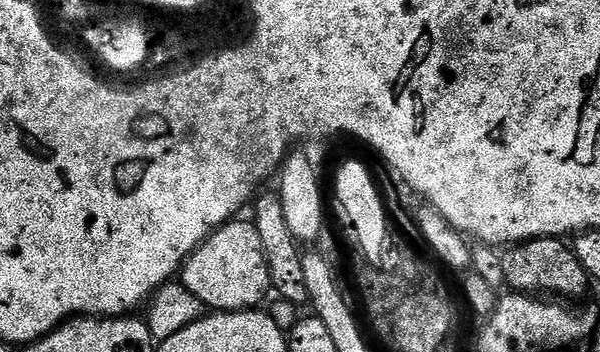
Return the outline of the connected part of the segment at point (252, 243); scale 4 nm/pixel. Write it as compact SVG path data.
M234 220L226 222L224 226L214 230L208 240L198 248L189 261L181 268L179 281L187 288L210 311L228 312L230 310L252 310L262 305L268 294L271 294L271 283L269 280L269 265L263 252L263 240L259 240L259 232L254 228L252 221Z

